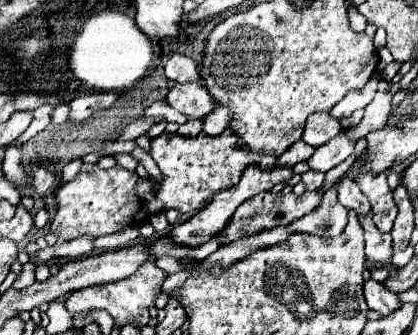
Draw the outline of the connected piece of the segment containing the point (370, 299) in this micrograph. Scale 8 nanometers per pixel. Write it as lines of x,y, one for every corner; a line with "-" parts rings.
375,279
365,281
365,299
369,309
377,311
379,315
391,315
393,311
397,311
397,307
401,307
401,301
397,295
389,293
383,283
377,283

